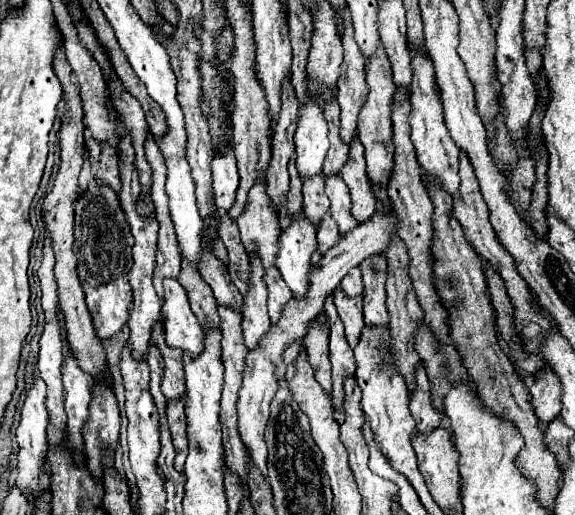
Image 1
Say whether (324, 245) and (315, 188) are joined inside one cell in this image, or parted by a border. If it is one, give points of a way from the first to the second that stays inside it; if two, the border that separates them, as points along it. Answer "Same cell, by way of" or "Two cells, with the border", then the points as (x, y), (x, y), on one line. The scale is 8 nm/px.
Two cells, with the border (316, 228), (320, 228), (321, 221), (324, 220), (324, 216), (329, 212)

